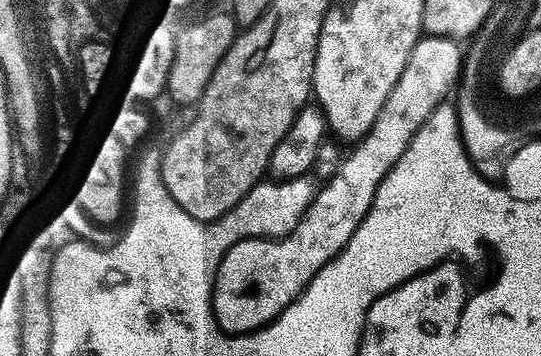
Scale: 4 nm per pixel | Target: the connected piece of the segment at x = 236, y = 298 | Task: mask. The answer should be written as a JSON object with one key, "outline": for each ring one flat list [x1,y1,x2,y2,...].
{"outline":[[425,35,415,50,402,78,398,80,394,90,386,98,384,109,374,126,355,145,356,148,340,164,340,169,328,180,328,185,321,192,317,191,312,203,308,205,304,217,296,223,294,231,283,238,249,238,239,242,224,256,220,270,216,276,216,286,212,295,212,313,216,315,216,326,230,336,242,336,264,328,273,320,277,320,285,310,295,302,308,288,308,284,318,276,324,267,350,242,350,238,358,230,358,226,366,218,372,208,380,183,388,177,388,171,402,158,402,154,410,146,414,134,434,114,437,106,449,99,450,93,457,87,461,78,465,53,460,52,461,45,444,36]]}

